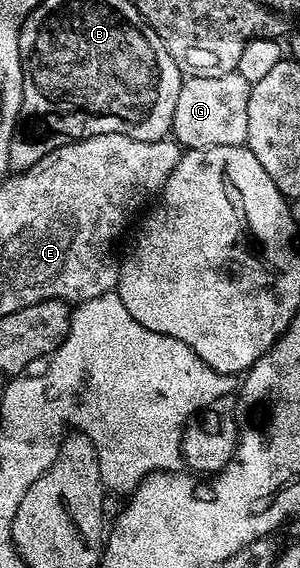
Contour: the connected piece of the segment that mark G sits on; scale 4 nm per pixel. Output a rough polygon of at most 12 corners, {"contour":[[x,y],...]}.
{"contour":[[185,77],[172,136],[190,149],[247,139],[251,84]]}

